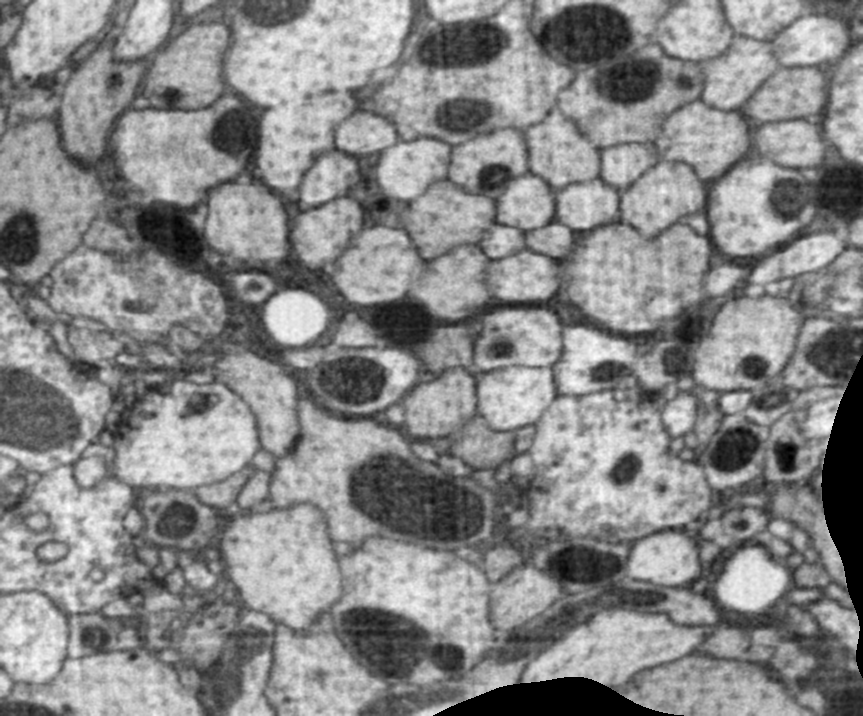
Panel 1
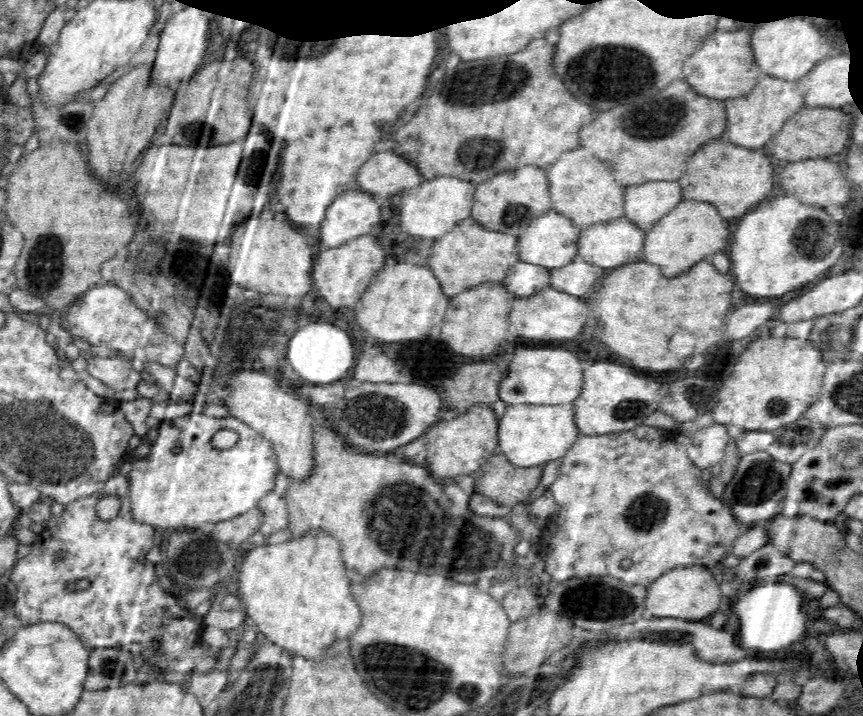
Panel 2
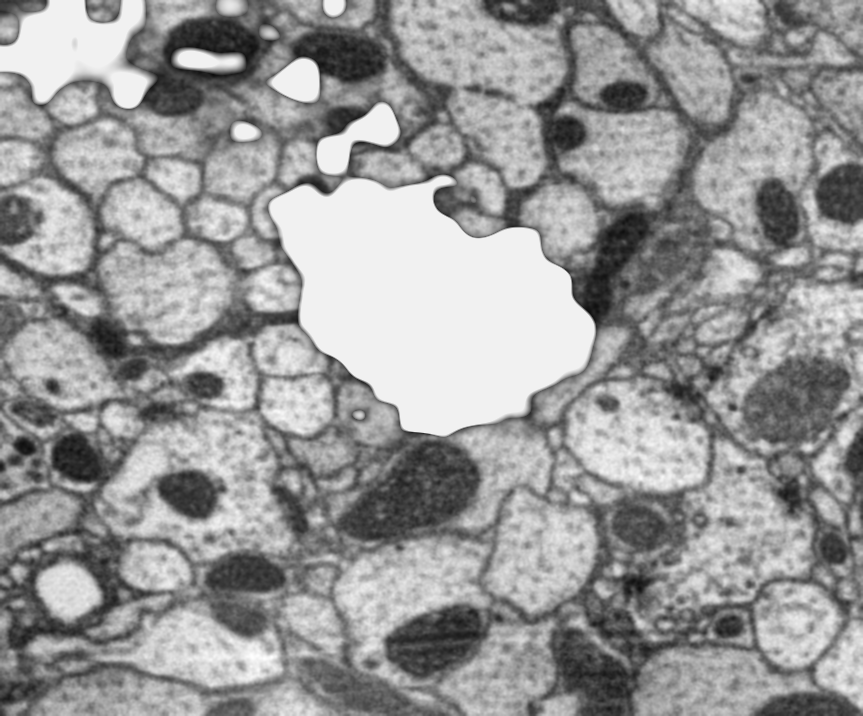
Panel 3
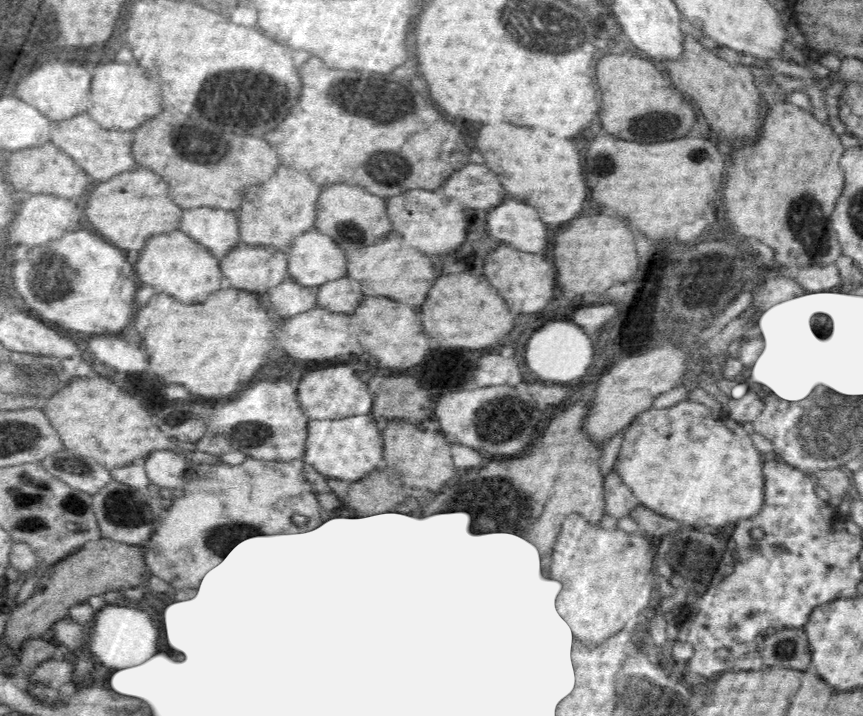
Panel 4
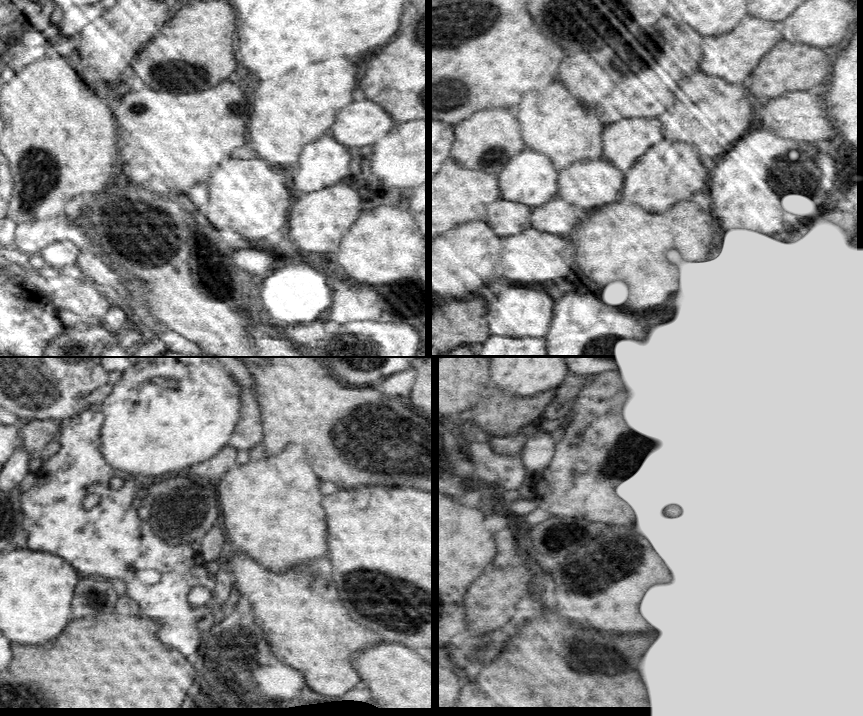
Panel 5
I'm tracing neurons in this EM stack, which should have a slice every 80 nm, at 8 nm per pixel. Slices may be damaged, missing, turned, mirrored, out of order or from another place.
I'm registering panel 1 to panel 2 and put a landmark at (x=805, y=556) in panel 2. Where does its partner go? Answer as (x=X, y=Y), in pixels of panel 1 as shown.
(x=782, y=518)

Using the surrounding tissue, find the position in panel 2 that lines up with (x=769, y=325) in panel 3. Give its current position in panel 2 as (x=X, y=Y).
(x=58, y=369)

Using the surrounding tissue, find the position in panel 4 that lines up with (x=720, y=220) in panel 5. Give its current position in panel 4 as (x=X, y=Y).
(x=129, y=317)

